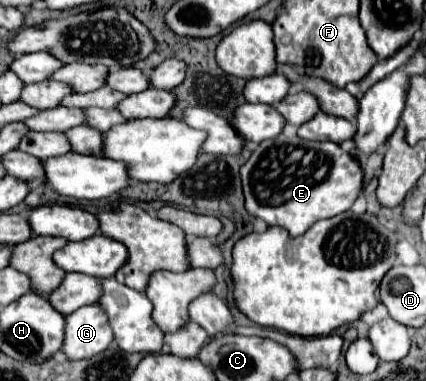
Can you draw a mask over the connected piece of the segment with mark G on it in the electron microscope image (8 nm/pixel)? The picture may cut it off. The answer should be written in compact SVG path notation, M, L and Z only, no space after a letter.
M89 304L67 316L61 350L69 360L83 360L103 352L113 342L107 314L99 304Z

